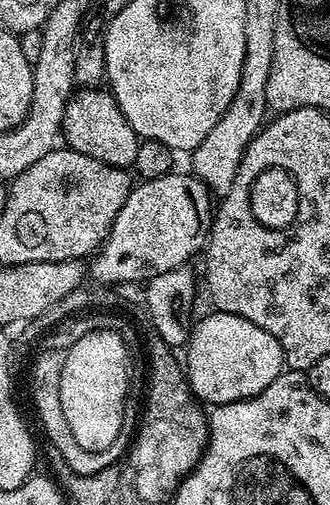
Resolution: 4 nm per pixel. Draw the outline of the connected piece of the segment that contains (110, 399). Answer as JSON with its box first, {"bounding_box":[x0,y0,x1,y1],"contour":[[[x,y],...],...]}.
{"bounding_box":[59,330,129,451],"contour":[[[105,330],[89,331],[85,335],[81,335],[79,341],[75,341],[69,346],[68,351],[65,352],[63,381],[59,381],[59,401],[63,401],[63,413],[67,417],[67,426],[71,428],[71,434],[75,436],[75,441],[79,441],[79,445],[83,445],[83,449],[91,449],[92,451],[109,451],[112,448],[112,443],[120,437],[121,426],[125,423],[125,398],[129,395],[129,351],[125,348],[125,339],[117,331]]]}

